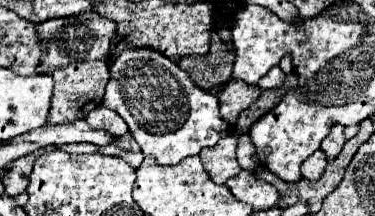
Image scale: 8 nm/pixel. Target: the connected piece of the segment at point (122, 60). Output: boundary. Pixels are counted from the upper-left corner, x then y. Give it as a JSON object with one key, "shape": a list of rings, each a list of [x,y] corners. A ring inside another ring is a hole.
{"shape":[[[123,49],[111,63],[109,75],[103,105],[125,119],[143,155],[155,157],[159,165],[177,165],[183,157],[217,145],[219,139],[229,133],[227,121],[219,117],[217,97],[199,89],[175,61],[155,49]]]}

